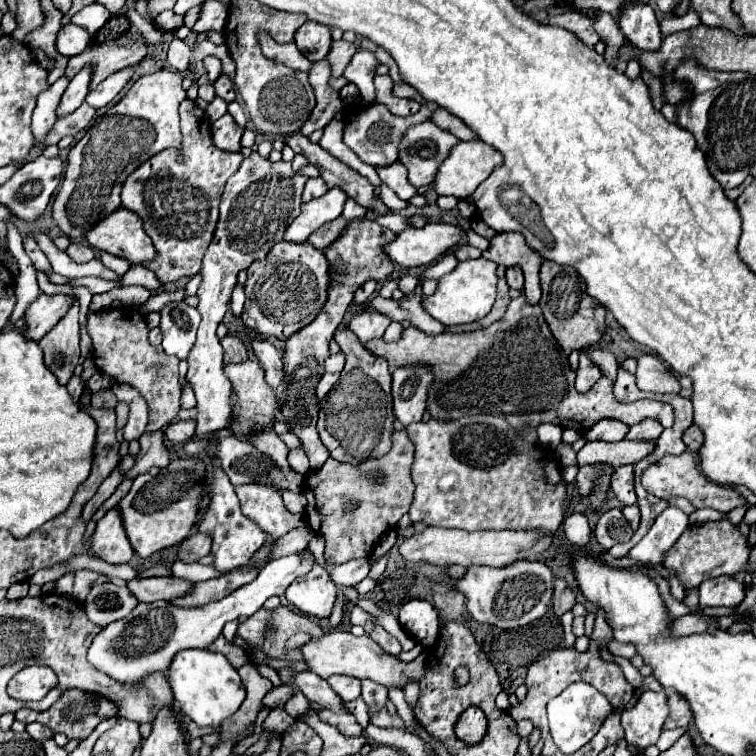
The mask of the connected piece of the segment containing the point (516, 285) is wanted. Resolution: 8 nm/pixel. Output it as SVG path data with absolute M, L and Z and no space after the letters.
M518 265L510 267L506 271L506 281L510 285L510 289L522 289L524 287L524 275L522 275L522 269Z

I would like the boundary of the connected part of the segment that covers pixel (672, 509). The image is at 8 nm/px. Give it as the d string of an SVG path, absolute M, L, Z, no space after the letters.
M668 506L666 511L658 515L648 535L628 553L628 557L634 557L642 563L662 565L662 555L668 547L672 547L684 529L688 527L688 515L675 506Z

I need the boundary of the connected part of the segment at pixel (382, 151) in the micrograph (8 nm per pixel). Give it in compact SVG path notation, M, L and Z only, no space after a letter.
M420 99L422 107L416 115L410 115L410 117L396 117L388 111L386 105L380 105L380 103L372 103L372 105L366 105L366 103L360 103L360 105L352 105L350 113L346 115L346 123L344 123L344 143L368 165L376 167L376 165L390 165L398 159L398 141L402 139L404 131L412 125L418 125L422 121L428 121L436 109L434 103L426 101L426 99Z

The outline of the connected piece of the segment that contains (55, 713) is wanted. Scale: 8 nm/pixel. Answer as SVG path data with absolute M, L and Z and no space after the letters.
M64 691L62 697L58 699L58 703L54 703L54 707L38 713L38 711L30 711L30 709L20 709L14 715L18 721L28 724L30 721L40 721L42 725L50 727L52 731L64 733L68 739L86 739L98 723L102 723L104 719L112 719L118 717L118 707L114 703L110 703L110 699L102 697L102 695L94 695L94 693L82 693L82 691Z

